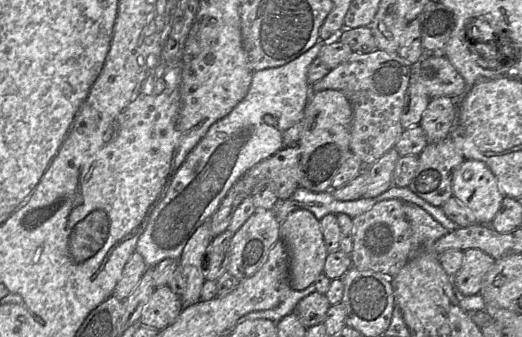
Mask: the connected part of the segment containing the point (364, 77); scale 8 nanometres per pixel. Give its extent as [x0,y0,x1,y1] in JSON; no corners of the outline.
[311,49,411,167]

